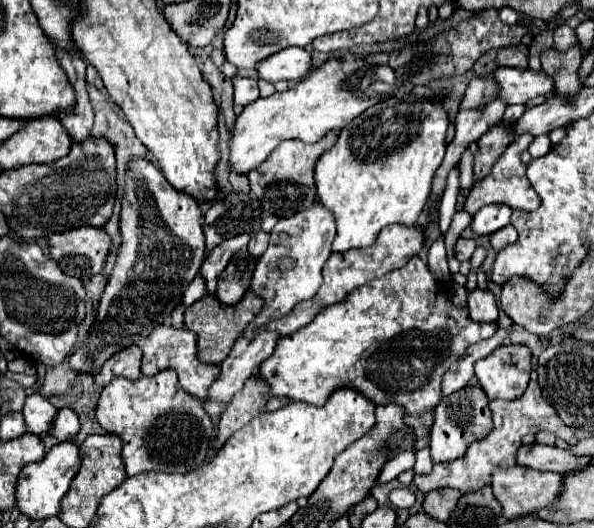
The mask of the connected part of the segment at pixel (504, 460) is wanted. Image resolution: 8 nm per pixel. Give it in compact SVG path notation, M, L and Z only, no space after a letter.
M534 379L528 383L528 389L520 399L490 401L490 411L492 411L492 419L494 419L492 433L486 439L472 443L468 447L468 453L462 459L456 459L448 465L434 465L432 473L428 473L428 475L414 475L414 487L418 491L422 491L426 495L428 491L434 491L440 487L452 487L452 489L458 489L462 493L472 493L472 491L478 491L478 489L490 485L494 469L516 465L516 451L522 445L522 437L528 433L536 435L538 431L550 431L562 441L572 439L572 429L566 427L562 423L562 419L558 419L558 413L542 399L540 387Z

